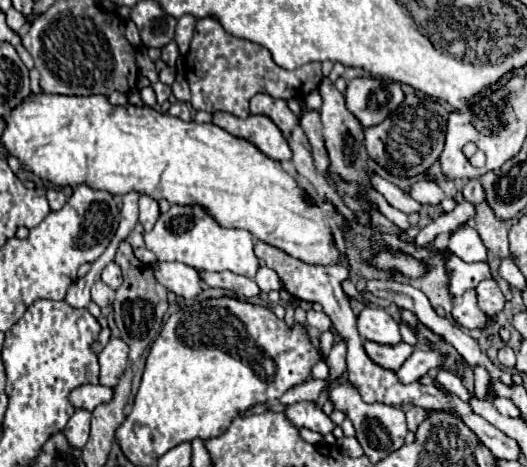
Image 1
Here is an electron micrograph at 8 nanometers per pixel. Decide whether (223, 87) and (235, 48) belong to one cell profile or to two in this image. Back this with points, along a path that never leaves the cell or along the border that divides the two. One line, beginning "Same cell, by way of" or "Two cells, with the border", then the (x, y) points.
Same cell, by way of (241, 70)

